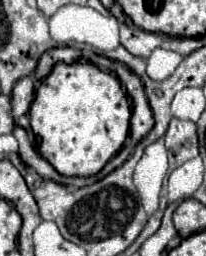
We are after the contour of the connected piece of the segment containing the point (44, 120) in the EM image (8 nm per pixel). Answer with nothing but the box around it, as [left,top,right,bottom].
[29,62,131,176]

